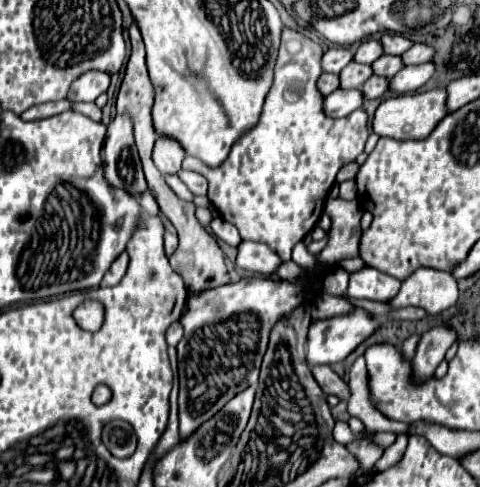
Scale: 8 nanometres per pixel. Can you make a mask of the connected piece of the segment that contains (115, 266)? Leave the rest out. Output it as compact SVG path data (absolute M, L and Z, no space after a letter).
M122 252L122 254L116 258L116 262L112 262L112 266L108 268L108 274L104 274L100 286L102 286L102 288L108 288L108 286L118 284L118 282L122 280L122 276L126 274L126 268L128 268L128 254Z

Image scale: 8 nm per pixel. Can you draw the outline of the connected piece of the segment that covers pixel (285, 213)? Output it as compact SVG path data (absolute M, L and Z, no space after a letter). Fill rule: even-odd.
M284 28L272 90L258 124L236 140L222 166L210 168L192 156L182 162L184 170L206 176L210 202L222 220L238 228L242 240L262 242L284 260L290 260L292 248L316 226L338 170L364 152L370 134L364 110L336 120L324 114L324 96L316 86L322 54L320 44L298 30Z

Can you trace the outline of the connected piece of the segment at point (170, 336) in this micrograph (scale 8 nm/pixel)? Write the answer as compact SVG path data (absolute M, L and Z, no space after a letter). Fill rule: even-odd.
M174 322L174 324L168 328L168 332L166 332L166 342L168 342L170 346L176 346L176 344L180 342L180 338L182 338L182 332L184 332L182 324L180 324L180 322Z

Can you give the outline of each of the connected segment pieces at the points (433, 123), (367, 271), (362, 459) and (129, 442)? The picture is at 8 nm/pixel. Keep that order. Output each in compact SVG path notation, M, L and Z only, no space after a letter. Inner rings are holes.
M436 88L430 92L416 92L416 94L400 94L384 100L372 120L372 130L378 136L388 136L396 140L408 140L408 138L428 138L430 132L438 126L438 122L448 114L446 108L446 90Z
M362 268L360 272L350 274L348 296L355 299L368 299L373 301L389 301L400 290L400 280L384 274L376 268Z
M366 440L348 444L348 450L358 458L362 468L372 468L376 464L376 460L382 456L382 448L374 446L374 444L368 444Z
M124 420L108 422L102 432L102 442L116 458L128 458L136 450L136 434Z

